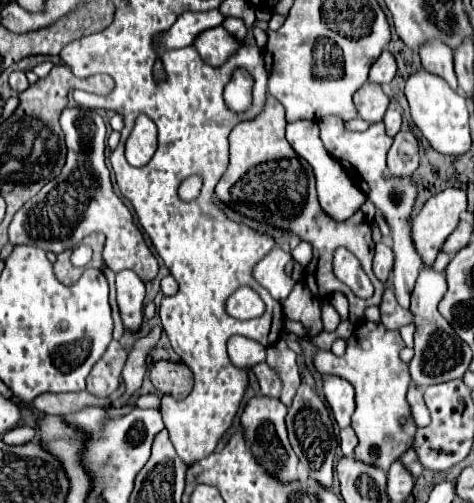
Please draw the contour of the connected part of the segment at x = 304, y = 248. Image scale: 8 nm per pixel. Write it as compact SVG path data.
M299 242L299 246L295 250L291 250L291 256L301 266L307 266L311 262L311 244L309 242Z

